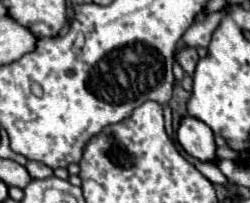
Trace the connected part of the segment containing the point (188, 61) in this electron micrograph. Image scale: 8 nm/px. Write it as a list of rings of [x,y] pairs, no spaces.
[[[181,47],[179,53],[177,53],[177,61],[181,63],[183,71],[187,75],[193,77],[195,73],[195,67],[197,67],[197,61],[199,61],[199,55],[197,55],[197,49],[187,49],[187,47]]]

